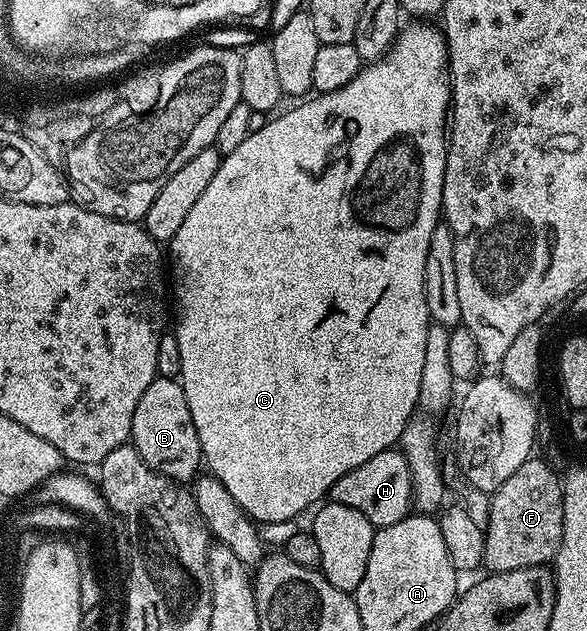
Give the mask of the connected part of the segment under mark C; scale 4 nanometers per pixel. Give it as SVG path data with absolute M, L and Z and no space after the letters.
M409 22L397 33L397 40L390 48L389 53L379 60L366 63L347 82L347 86L339 86L334 92L322 92L312 98L300 101L298 108L289 108L282 116L274 115L263 130L255 130L249 133L249 137L240 144L231 154L224 157L215 170L215 178L203 190L199 202L191 209L191 214L179 226L179 234L175 234L173 240L168 241L167 256L173 259L173 272L171 268L171 292L177 295L177 329L175 335L179 342L179 362L181 363L181 375L179 377L183 386L183 394L187 394L187 406L191 410L191 422L195 422L195 430L199 434L201 454L208 471L230 491L232 498L239 507L257 521L260 525L269 523L281 523L288 520L297 520L300 512L308 513L318 502L328 497L331 486L343 478L355 466L363 466L370 458L375 458L383 450L394 447L400 441L405 427L413 419L417 412L419 402L419 390L423 382L423 354L427 354L427 330L430 326L429 311L427 310L427 294L425 293L425 267L427 266L427 246L431 242L431 234L439 226L443 216L441 195L443 194L443 174L445 173L445 150L447 147L447 121L451 116L451 101L453 91L449 85L449 51L445 45L445 33L440 27L432 28L429 22Z

